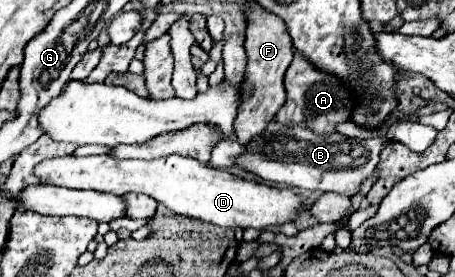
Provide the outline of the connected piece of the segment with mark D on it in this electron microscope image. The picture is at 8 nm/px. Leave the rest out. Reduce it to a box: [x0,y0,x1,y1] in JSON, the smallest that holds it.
[35,155,307,229]

